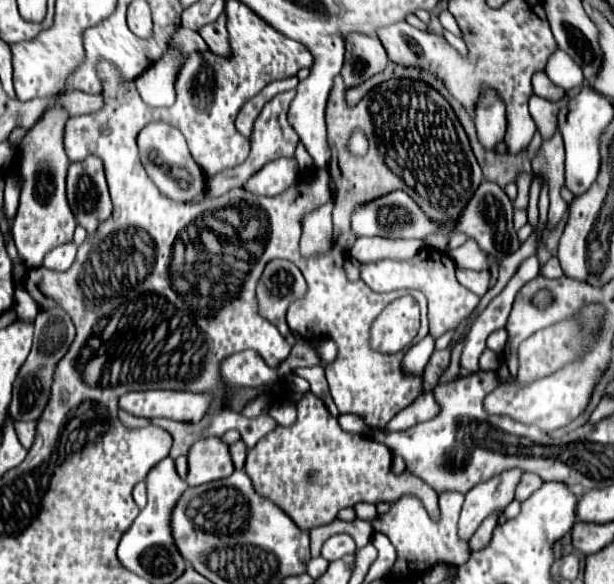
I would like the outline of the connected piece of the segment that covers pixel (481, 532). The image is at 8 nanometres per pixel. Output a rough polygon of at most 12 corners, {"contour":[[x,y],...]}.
{"contour":[[498,514],[490,516],[470,538],[470,548],[480,550],[490,542]]}

